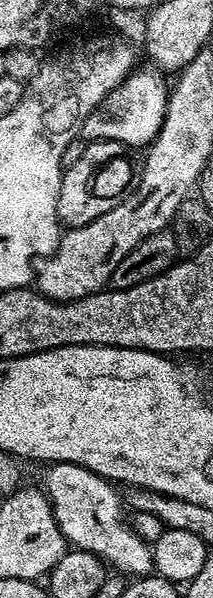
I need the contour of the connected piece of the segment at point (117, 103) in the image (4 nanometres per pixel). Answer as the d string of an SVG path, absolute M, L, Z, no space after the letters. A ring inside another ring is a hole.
M139 68L125 77L112 92L88 115L82 124L81 136L87 142L119 141L131 147L146 147L156 139L166 114L168 85L162 82L158 73L150 69Z

